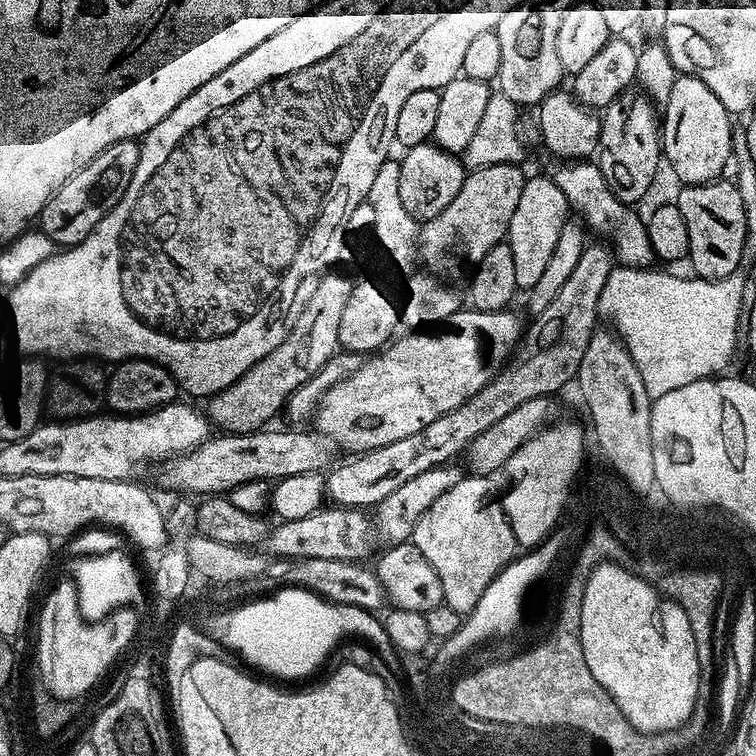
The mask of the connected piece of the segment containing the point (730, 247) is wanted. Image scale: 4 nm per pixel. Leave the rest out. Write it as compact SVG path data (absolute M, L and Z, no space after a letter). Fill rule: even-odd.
M721 178L709 184L685 184L679 190L674 202L678 210L682 210L682 218L686 218L686 234L690 234L686 260L692 263L691 271L705 282L734 274L744 260L744 243L748 237L746 210L735 183Z

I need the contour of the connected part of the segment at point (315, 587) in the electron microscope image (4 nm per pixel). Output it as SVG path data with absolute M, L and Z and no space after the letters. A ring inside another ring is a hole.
M306 558L281 564L274 564L269 570L267 583L274 586L305 588L335 604L358 606L362 610L376 614L385 607L384 587L375 571L364 562L354 560L335 560L334 558ZM381 607L381 608L380 608ZM380 608L380 609L379 609Z

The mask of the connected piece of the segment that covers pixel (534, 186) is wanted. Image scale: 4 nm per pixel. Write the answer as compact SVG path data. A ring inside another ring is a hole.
M529 175L522 186L522 194L518 197L514 218L510 218L506 237L506 243L514 253L514 282L517 289L526 290L530 286L537 285L538 278L545 272L545 267L553 256L558 234L561 233L562 226L568 219L570 219L570 209L566 202L566 194L558 190L551 175Z

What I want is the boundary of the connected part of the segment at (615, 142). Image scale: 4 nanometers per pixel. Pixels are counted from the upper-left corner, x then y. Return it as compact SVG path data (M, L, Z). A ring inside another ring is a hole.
M624 91L619 97L617 97L615 101L613 101L611 105L603 109L602 119L600 121L600 147L598 149L598 163L600 165L600 169L602 170L602 178L606 178L606 186L610 186L610 190L612 191L612 193L614 193L615 196L617 196L617 198L621 200L622 203L629 206L635 205L635 200L642 199L643 196L651 190L652 183L654 183L656 180L656 171L659 170L660 164L662 168L662 124L661 121L658 119L657 105L654 104L643 91Z

